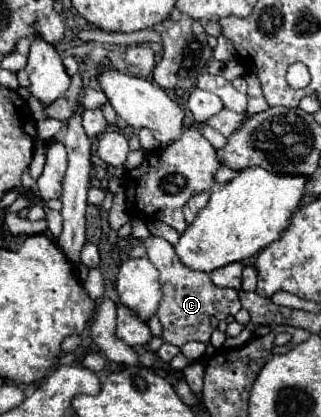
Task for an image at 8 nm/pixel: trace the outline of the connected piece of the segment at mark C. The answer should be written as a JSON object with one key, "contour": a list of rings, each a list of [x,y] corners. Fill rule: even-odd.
{"contour":[[[150,235],[146,239],[136,239],[136,237],[128,237],[130,247],[134,245],[144,245],[148,251],[148,259],[156,265],[156,269],[160,271],[160,285],[164,291],[164,297],[160,301],[158,307],[158,319],[164,327],[162,339],[166,343],[178,345],[182,347],[188,341],[202,341],[208,343],[210,335],[216,331],[218,321],[226,319],[228,315],[236,315],[240,311],[240,299],[238,299],[238,291],[230,289],[230,287],[216,287],[210,279],[208,273],[204,271],[194,271],[190,267],[182,267],[174,245],[170,245],[166,239]]]}

